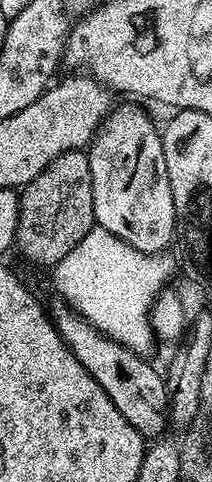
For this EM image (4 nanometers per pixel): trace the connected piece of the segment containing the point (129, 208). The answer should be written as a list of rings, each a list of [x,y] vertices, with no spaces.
[[[115,105],[95,132],[87,153],[91,172],[94,221],[108,232],[145,254],[161,254],[176,238],[176,208],[172,200],[172,184],[164,164],[164,148],[159,127],[138,106]]]

